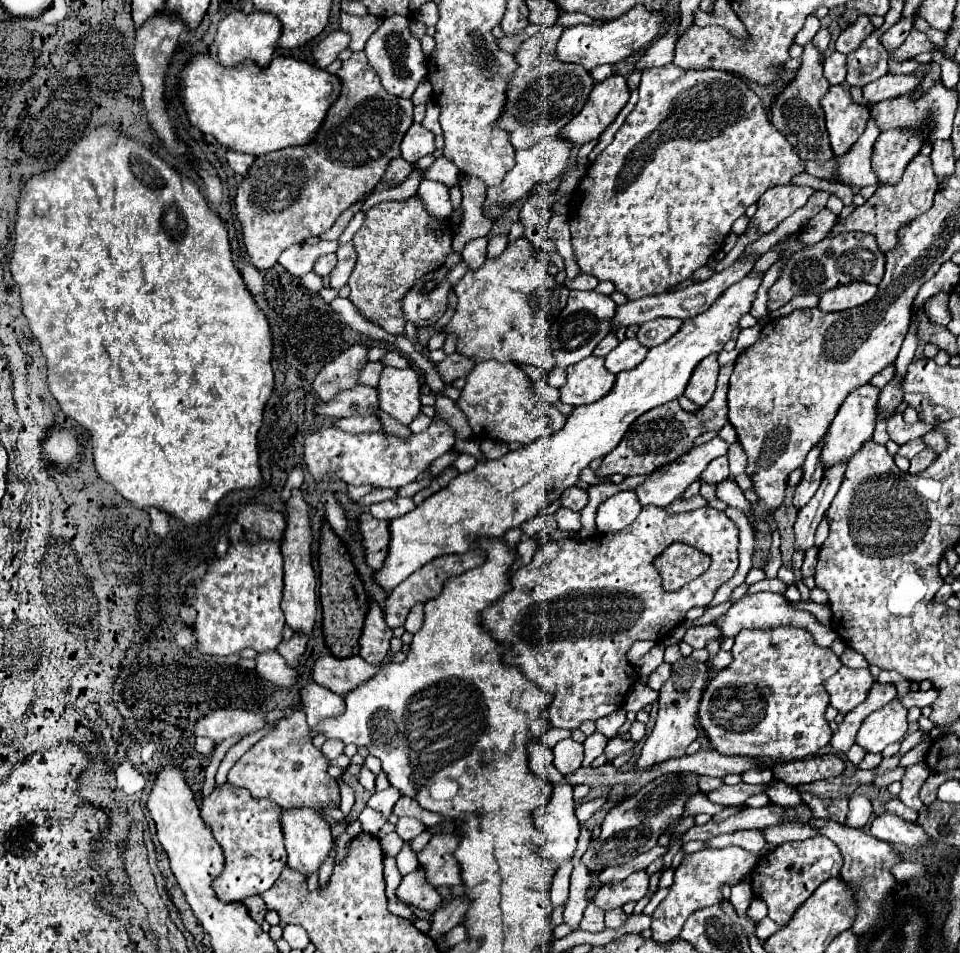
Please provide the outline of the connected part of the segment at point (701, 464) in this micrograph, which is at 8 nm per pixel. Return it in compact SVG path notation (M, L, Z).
M714 436L710 442L704 442L700 446L694 446L686 456L678 458L664 470L654 472L644 484L636 488L638 500L642 506L654 504L654 506L668 506L672 500L676 500L688 484L698 480L702 470L708 466L710 460L724 456L728 452L728 444Z

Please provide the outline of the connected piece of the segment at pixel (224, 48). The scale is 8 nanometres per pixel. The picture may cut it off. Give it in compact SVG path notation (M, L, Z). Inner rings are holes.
M232 12L226 16L216 34L216 44L218 44L218 58L220 64L226 68L234 68L244 62L254 62L260 68L266 68L270 60L274 58L274 50L278 44L278 38L282 36L282 24L278 22L276 16L264 14L264 12L252 12L252 14L242 14L242 12Z

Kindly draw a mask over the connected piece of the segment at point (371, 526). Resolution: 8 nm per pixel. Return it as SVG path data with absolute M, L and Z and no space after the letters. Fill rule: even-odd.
M364 512L360 516L360 532L364 536L368 566L380 570L388 556L388 544L390 544L388 522L374 518L370 512Z

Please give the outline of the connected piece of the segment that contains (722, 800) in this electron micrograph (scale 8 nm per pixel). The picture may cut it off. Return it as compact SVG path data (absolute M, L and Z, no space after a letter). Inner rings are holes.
M736 784L736 786L720 786L718 790L710 792L708 798L712 802L718 802L718 804L726 804L726 806L736 806L736 804L746 804L746 800L750 796L756 796L756 794L766 794L770 788L770 784Z

